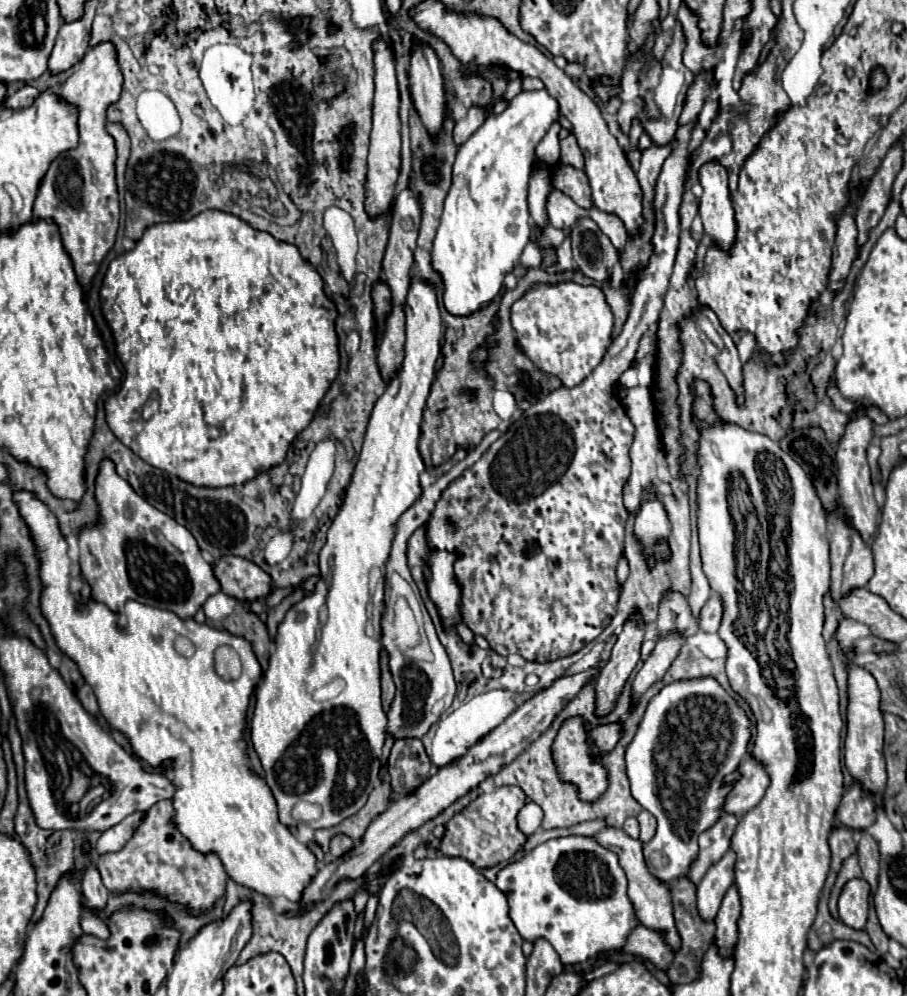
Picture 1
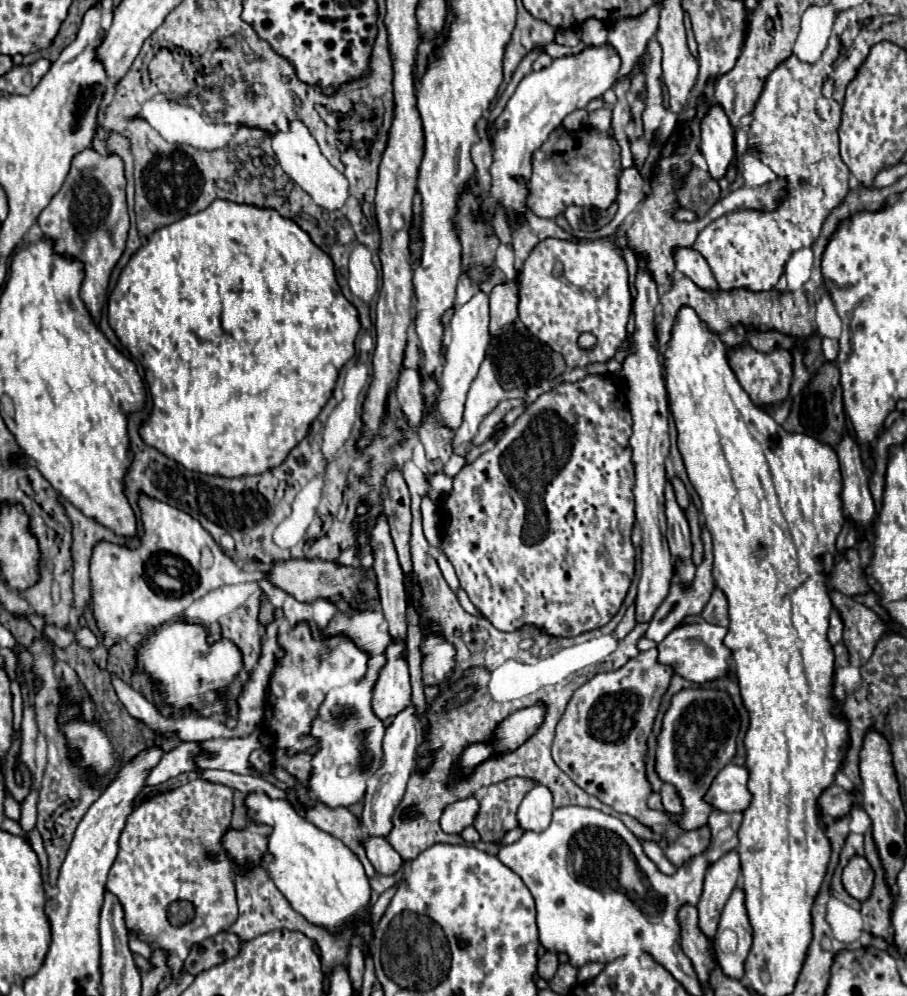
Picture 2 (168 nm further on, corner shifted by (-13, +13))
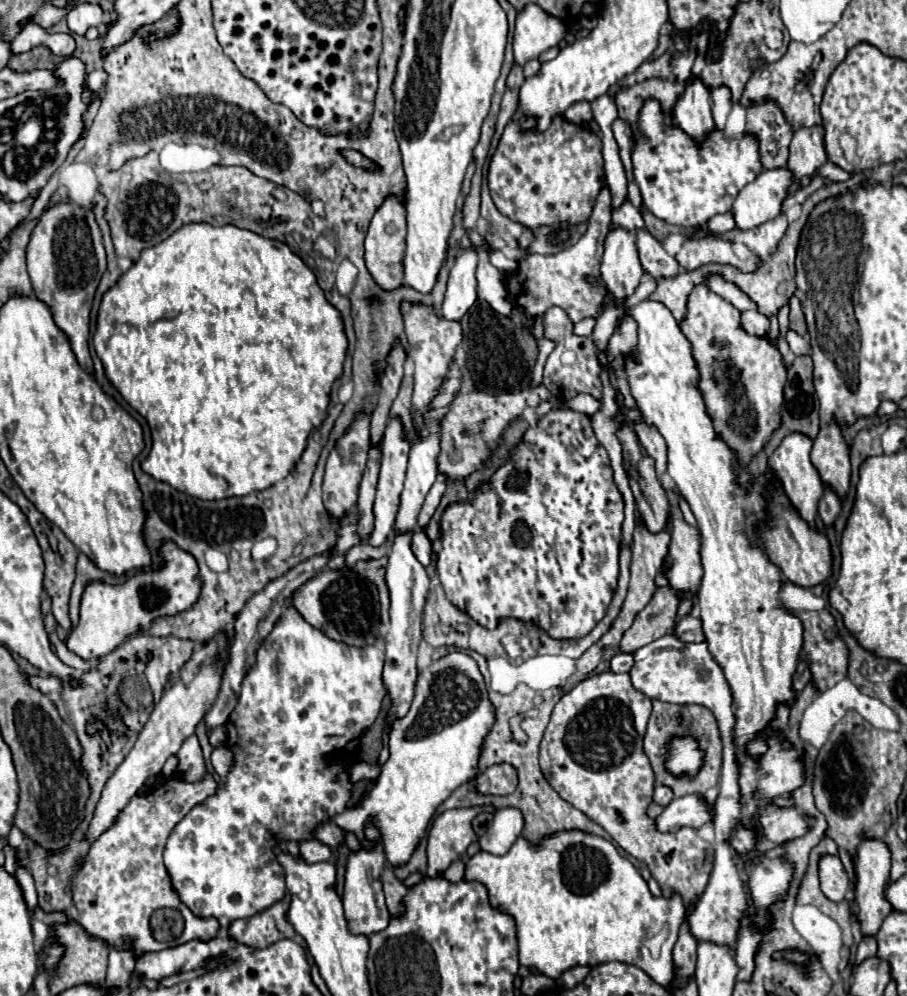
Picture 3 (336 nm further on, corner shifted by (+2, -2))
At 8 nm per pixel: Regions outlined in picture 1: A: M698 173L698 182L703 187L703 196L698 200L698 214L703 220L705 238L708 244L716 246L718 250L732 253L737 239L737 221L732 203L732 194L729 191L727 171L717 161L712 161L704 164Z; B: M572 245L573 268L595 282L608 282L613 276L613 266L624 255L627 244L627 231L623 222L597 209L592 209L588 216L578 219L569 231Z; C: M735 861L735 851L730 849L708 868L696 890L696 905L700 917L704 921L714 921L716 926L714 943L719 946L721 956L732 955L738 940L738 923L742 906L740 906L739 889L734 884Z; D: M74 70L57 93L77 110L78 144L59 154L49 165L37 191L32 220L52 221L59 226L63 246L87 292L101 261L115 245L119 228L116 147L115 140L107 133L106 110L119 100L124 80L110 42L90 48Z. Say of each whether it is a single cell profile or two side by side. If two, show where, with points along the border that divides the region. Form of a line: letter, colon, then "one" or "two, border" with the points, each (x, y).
A: one
B: two, border (588, 214), (606, 235), (619, 257)
C: two, border (733, 884), (724, 893), (714, 920)
D: one

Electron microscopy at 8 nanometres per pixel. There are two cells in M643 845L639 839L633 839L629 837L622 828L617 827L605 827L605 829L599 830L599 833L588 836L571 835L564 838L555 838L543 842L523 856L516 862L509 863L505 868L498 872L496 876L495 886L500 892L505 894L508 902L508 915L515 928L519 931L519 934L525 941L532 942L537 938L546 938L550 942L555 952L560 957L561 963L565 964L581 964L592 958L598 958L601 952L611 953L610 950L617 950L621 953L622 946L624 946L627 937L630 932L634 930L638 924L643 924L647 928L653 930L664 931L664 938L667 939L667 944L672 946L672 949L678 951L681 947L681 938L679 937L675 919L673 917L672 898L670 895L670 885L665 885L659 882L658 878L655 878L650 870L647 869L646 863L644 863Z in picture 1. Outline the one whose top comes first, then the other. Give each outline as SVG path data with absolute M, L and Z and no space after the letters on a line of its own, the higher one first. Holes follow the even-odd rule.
M608 826L599 830L599 833L592 834L591 837L603 848L607 848L607 850L611 850L617 855L618 864L627 877L627 896L630 898L630 902L633 903L639 923L653 930L664 931L664 938L667 939L667 944L678 951L681 947L681 938L673 917L670 885L659 882L659 879L655 878L650 873L650 870L647 869L647 865L644 863L642 842L639 839L629 837L622 828Z
M571 835L534 846L523 858L498 872L495 886L505 894L509 919L522 938L532 943L537 938L546 938L563 965L581 964L598 958L601 952L611 953L610 950L621 953L630 932L640 924L627 896L627 877L618 864L617 855L603 848L591 836Z

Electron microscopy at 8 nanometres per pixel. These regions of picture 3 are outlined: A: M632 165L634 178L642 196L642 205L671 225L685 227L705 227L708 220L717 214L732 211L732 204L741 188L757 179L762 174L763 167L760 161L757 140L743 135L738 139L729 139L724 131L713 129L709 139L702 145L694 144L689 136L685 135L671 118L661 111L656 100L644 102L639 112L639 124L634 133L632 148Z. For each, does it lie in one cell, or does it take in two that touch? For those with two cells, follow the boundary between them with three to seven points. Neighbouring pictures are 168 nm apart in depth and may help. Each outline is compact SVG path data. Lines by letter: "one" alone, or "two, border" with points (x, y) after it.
A: one

